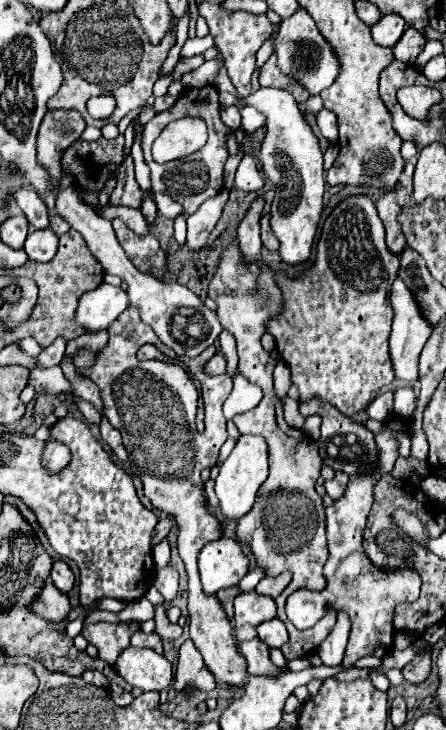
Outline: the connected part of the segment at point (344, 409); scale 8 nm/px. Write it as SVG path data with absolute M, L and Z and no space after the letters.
M368 195L344 197L326 217L316 245L316 259L300 277L288 277L284 271L274 271L276 285L284 295L282 311L268 319L266 331L276 339L276 351L292 371L292 381L300 391L300 403L310 399L328 401L340 413L352 417L372 403L380 387L394 379L388 355L388 335L392 325L390 289L398 277L400 257L392 255L384 243L384 225Z

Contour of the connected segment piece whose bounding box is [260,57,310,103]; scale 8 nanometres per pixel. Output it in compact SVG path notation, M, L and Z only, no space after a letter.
M270 57L270 59L262 65L262 69L260 69L260 85L262 85L262 87L282 87L282 89L288 89L288 91L296 97L298 103L300 103L300 101L306 101L306 99L310 97L308 91L304 91L304 87L302 87L300 83L296 83L294 79L284 77L284 75L278 71L278 67L276 67L276 57Z

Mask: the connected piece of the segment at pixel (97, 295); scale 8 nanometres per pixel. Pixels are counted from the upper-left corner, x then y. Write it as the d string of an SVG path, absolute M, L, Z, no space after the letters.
M100 283L100 287L84 293L76 307L76 323L86 333L106 331L108 325L126 309L128 295L120 287Z

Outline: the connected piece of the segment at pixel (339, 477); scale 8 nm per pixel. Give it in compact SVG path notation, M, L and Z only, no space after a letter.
M336 473L336 477L332 481L326 481L324 487L326 487L326 493L332 497L332 499L340 499L340 495L344 495L346 487L348 487L348 475L344 473Z

